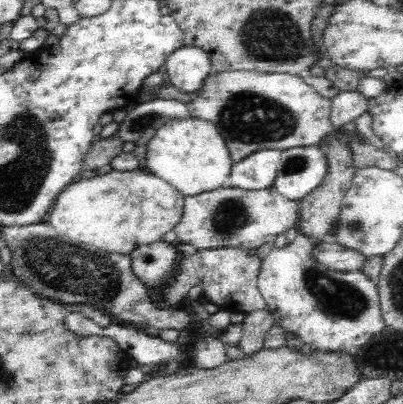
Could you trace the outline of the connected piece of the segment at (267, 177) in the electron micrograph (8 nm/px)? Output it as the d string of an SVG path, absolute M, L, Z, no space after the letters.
M263 148L233 162L230 168L231 187L259 190L274 184L281 151Z

